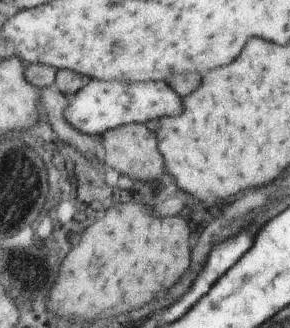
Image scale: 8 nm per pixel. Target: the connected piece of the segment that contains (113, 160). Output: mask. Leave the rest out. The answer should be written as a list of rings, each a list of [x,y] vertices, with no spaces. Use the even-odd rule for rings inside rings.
[[[145,124],[122,125],[117,129],[106,131],[102,135],[102,144],[105,148],[103,167],[114,168],[121,175],[134,180],[136,184],[154,182],[164,176],[164,162],[162,153],[157,147],[157,134]]]

